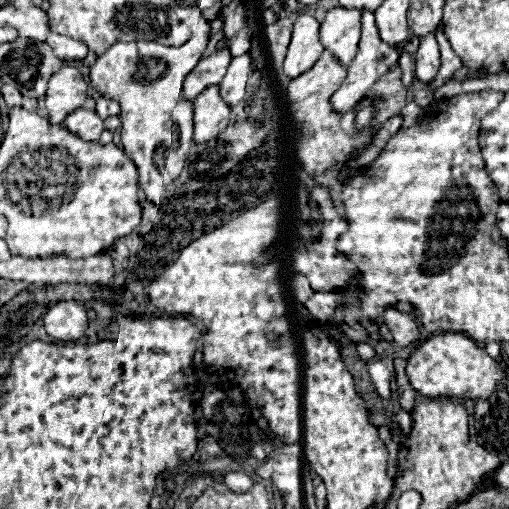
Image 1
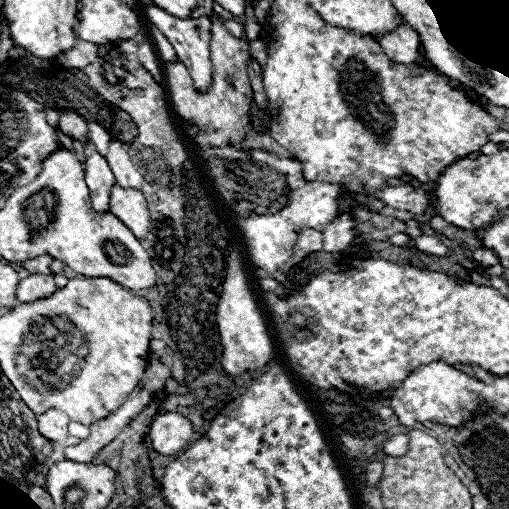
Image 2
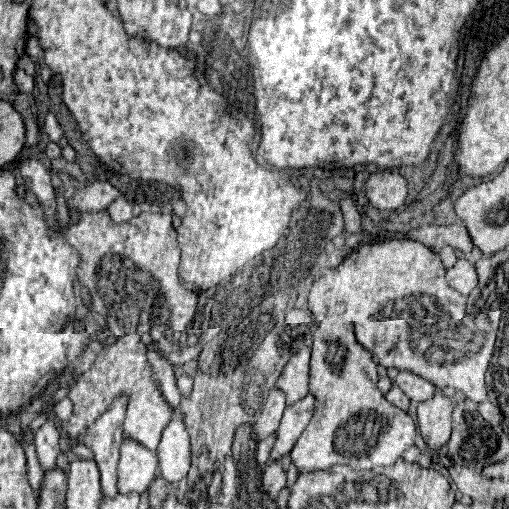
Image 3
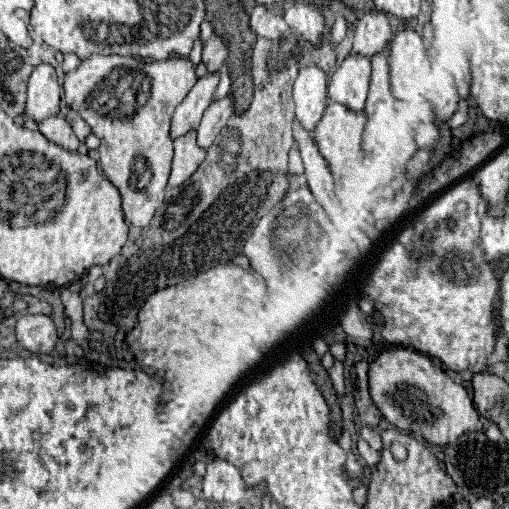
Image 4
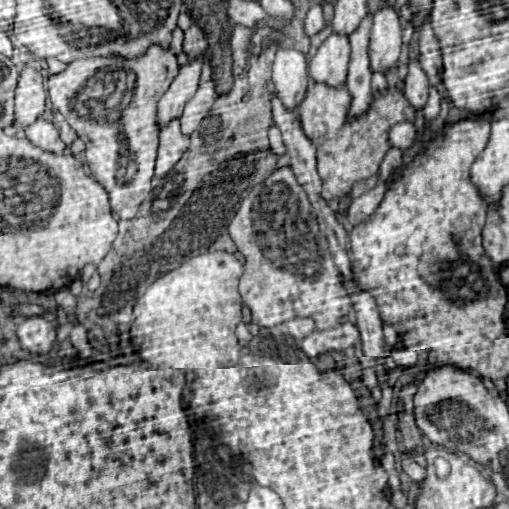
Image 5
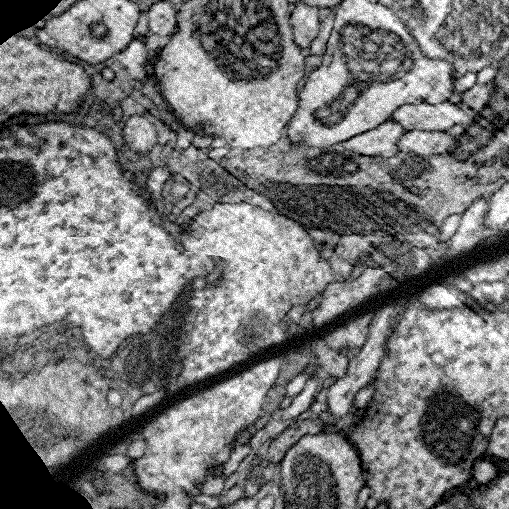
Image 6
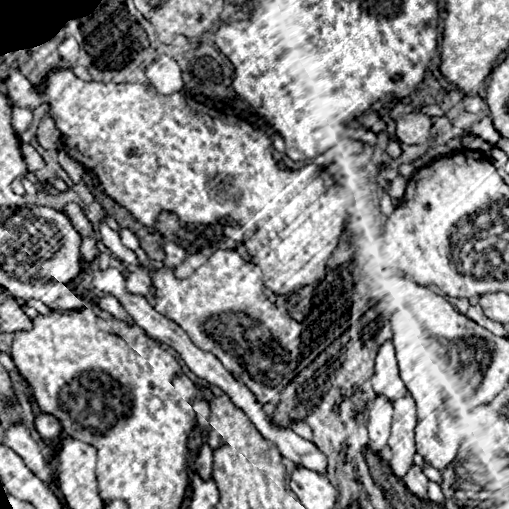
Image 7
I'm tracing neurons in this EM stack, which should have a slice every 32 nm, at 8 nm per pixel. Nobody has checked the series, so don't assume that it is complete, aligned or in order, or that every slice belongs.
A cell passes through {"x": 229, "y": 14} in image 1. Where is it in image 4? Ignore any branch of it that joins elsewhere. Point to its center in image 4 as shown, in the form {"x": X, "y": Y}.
{"x": 215, "y": 53}

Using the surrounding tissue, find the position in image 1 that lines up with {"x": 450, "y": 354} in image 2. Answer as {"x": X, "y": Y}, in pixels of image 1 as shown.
{"x": 313, "y": 462}

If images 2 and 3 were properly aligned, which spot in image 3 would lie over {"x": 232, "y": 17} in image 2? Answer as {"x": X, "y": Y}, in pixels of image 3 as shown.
{"x": 58, "y": 422}

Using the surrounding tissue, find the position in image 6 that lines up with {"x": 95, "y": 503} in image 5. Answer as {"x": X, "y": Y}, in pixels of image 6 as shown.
{"x": 51, "y": 266}

